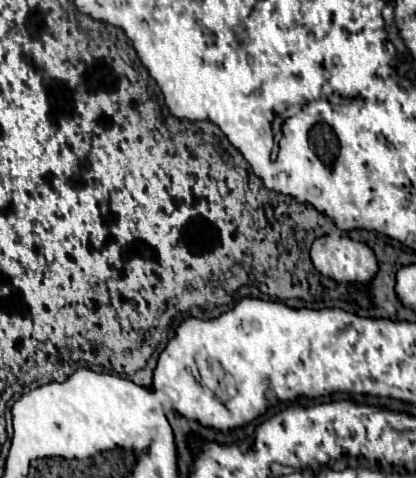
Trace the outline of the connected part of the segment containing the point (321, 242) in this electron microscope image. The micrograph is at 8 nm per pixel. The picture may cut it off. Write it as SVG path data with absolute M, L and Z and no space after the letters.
M322 235L310 249L314 267L338 283L366 283L376 275L376 255L372 247L350 237Z

